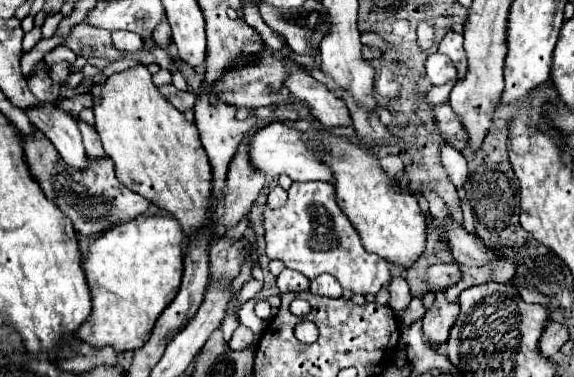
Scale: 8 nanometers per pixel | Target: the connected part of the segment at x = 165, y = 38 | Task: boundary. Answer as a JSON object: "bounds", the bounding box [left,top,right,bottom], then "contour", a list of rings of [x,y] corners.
{"bounds":[152,18,170,50],"contour":[[[162,18],[162,22],[158,24],[158,30],[152,34],[152,38],[154,38],[164,50],[168,50],[168,46],[170,46],[170,24],[166,22],[166,18]]]}

